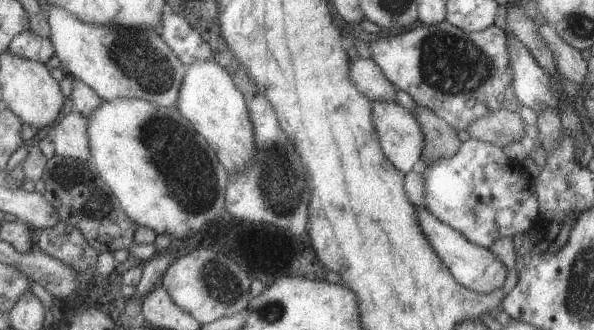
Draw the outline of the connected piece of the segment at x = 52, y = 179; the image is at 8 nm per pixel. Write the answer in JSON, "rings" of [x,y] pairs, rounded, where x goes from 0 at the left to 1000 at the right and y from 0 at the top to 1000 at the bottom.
{"rings":[[[93,467],[77,485],[69,545],[74,552],[71,591],[96,639],[98,667],[131,691],[146,739],[165,770],[215,755],[222,742],[224,709],[232,685],[210,648],[197,597],[170,545],[153,491]]]}

